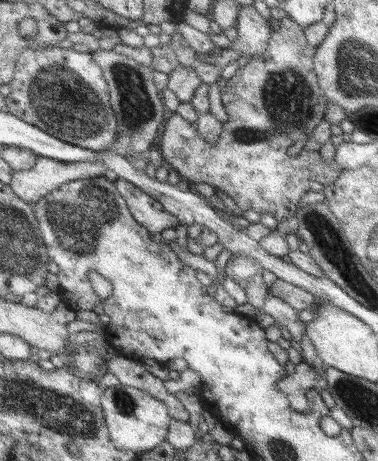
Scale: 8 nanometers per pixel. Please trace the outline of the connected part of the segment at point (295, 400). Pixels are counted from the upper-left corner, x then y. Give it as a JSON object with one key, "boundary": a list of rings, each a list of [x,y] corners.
{"boundary":[[[300,363],[296,366],[296,372],[284,379],[279,389],[284,391],[291,399],[291,405],[295,411],[310,412],[312,403],[308,399],[308,391],[310,389],[318,389],[318,383],[321,379],[321,374],[310,363]]]}

